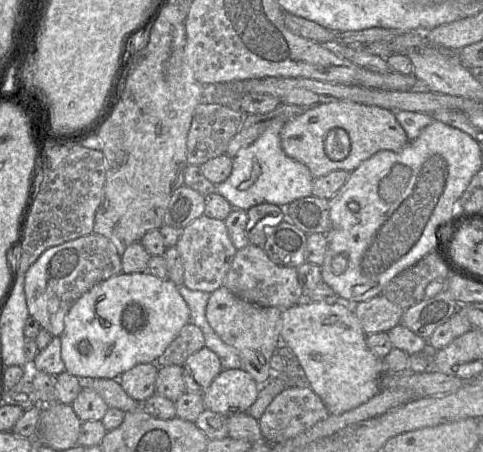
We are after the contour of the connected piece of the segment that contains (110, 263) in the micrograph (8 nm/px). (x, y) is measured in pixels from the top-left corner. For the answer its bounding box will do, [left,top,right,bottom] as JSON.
[25,232,122,337]

